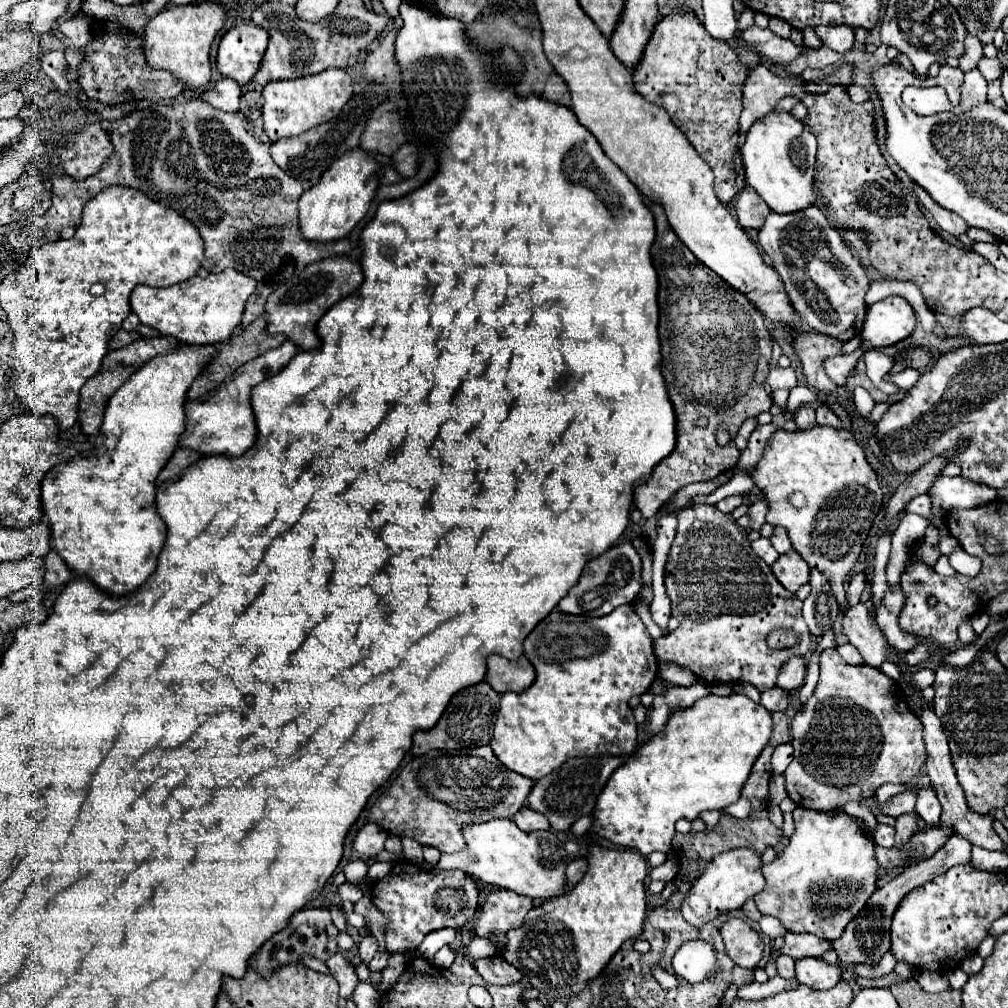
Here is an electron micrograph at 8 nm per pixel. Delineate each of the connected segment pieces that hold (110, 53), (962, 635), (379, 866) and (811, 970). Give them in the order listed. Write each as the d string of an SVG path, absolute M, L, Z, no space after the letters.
M92 22L92 34L94 30L98 34L104 34L104 40L92 40L88 46L88 52L84 54L84 60L80 62L80 84L82 90L88 94L88 98L98 100L102 104L124 104L124 102L136 102L136 100L172 100L184 90L184 84L164 70L152 70L146 64L142 40L130 34L130 40L124 42L118 32L122 26L110 22Z
M964 622L964 624L958 628L958 638L960 638L960 644L962 644L962 646L968 646L968 644L972 644L972 642L976 640L976 632L974 632L974 628L972 628L970 622Z
M377 862L368 868L368 878L372 882L376 882L384 878L392 869L389 862Z
M822 958L796 960L796 980L814 990L830 990L842 978L842 968L828 964Z

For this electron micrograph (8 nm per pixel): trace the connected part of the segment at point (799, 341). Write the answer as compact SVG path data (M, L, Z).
M812 332L812 334L794 334L794 344L808 384L820 392L832 394L836 390L836 384L830 382L830 378L824 374L822 362L828 356L842 354L842 342L832 336Z

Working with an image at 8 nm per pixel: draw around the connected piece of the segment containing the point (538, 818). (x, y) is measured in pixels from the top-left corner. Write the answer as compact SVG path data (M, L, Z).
M522 806L518 810L518 814L514 816L514 822L524 832L528 832L528 830L548 830L550 828L550 820L546 820L546 816L542 816L542 812L534 812L532 808L526 808L526 806Z

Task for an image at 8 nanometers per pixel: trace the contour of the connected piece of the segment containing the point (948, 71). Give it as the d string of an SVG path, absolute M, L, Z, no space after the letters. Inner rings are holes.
M948 64L940 66L938 86L944 86L952 106L956 106L960 102L960 84L962 84L962 70L960 68L950 68Z

